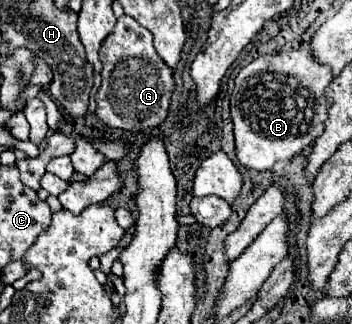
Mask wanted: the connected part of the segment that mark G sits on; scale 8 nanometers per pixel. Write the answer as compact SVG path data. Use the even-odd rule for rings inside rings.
M122 16L114 32L102 44L102 86L96 96L96 116L110 128L128 132L144 132L166 122L170 98L174 92L172 70L158 56L152 44L150 30L140 26L134 18Z

